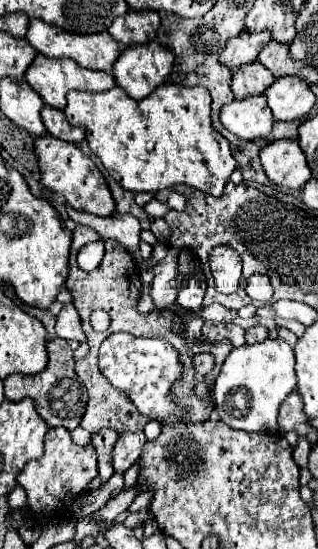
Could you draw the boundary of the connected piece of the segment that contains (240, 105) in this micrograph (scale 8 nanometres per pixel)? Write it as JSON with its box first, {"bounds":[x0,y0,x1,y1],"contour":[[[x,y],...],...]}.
{"bounds":[220,95,274,139],"contour":[[[264,95],[234,99],[220,109],[222,125],[242,139],[266,139],[272,131],[274,117]]]}

